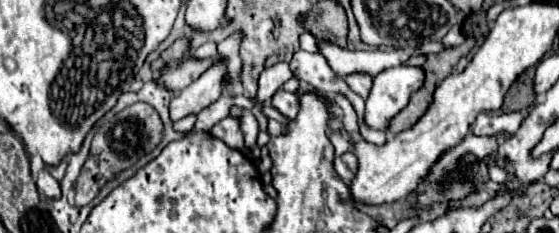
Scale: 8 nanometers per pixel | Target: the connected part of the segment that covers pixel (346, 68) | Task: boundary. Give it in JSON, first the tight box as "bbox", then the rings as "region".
{"bbox":[320,41,410,77],"region":[[[322,41],[320,53],[328,59],[330,67],[338,75],[350,75],[350,73],[368,73],[370,77],[376,77],[380,71],[402,65],[410,59],[410,51],[406,49],[394,49],[394,51],[348,51],[340,49],[334,43]]]}

